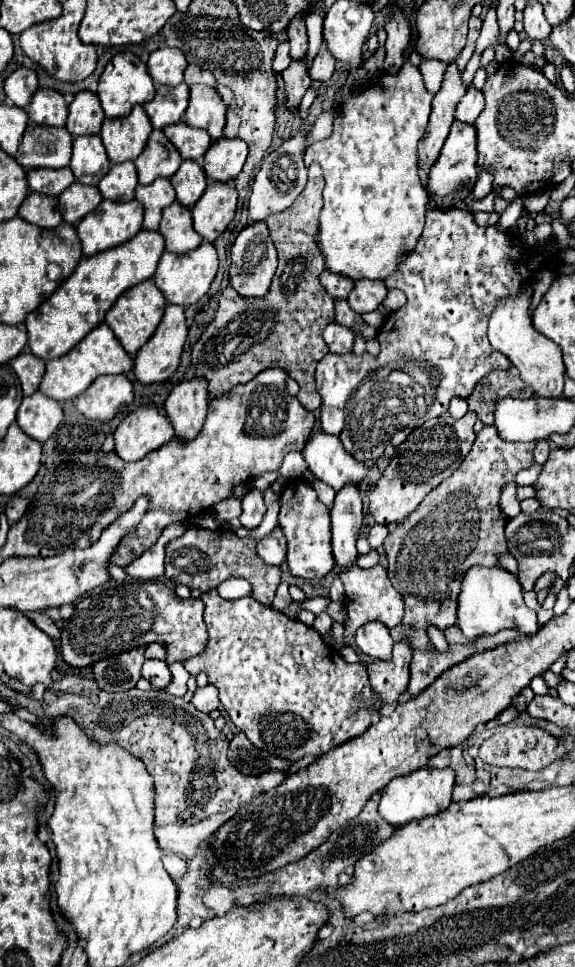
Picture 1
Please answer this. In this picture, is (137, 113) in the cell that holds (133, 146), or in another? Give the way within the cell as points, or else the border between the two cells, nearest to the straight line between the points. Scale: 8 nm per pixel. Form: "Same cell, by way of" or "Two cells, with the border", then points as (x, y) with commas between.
Same cell, by way of (136, 145)

